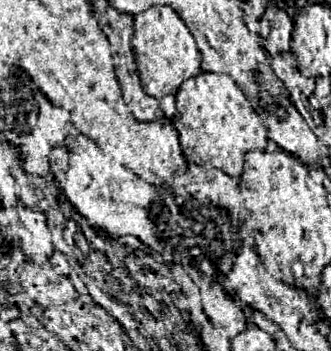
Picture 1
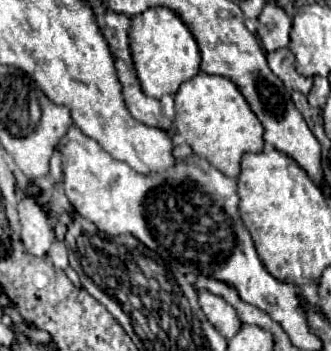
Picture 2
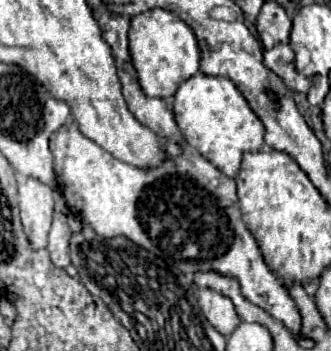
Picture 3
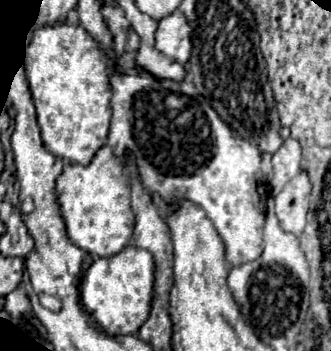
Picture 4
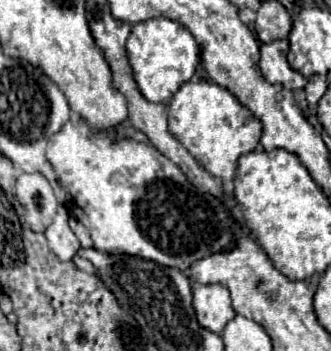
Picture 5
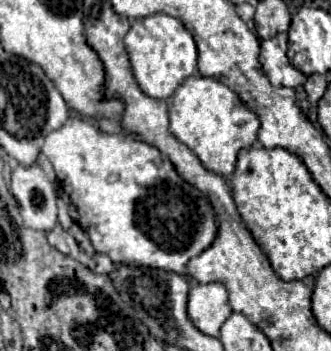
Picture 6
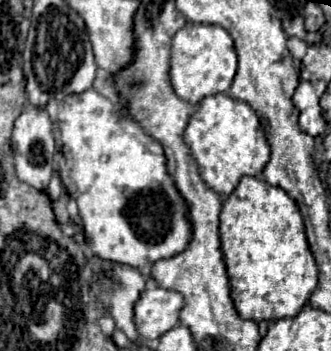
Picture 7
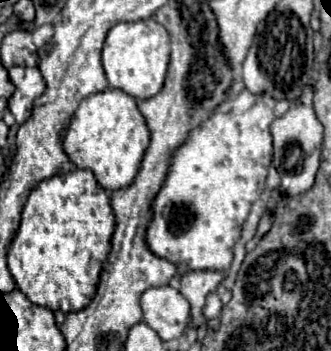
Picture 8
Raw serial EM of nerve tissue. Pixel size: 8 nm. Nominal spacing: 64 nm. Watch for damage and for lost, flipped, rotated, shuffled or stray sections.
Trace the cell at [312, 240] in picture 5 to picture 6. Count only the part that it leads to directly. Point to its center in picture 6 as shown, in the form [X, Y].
[297, 227]

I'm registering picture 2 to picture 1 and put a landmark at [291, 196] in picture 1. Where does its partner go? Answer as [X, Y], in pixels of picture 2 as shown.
[289, 199]

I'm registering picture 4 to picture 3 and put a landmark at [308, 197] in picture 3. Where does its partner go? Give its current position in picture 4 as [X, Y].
[44, 97]

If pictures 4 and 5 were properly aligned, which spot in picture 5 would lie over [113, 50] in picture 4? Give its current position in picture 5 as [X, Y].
[264, 272]

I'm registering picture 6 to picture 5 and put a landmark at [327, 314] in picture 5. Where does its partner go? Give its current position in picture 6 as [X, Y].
[326, 314]

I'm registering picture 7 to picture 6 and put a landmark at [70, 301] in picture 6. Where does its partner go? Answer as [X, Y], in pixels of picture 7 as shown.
[33, 260]

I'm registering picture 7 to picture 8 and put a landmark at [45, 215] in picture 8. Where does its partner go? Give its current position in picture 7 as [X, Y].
[282, 225]

